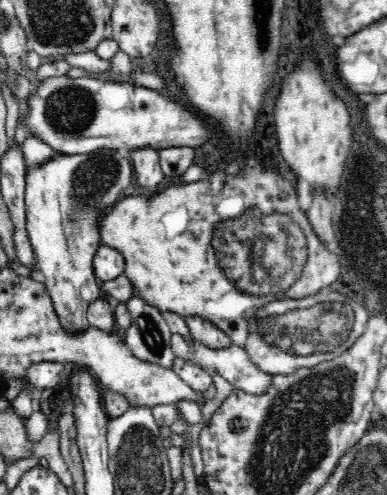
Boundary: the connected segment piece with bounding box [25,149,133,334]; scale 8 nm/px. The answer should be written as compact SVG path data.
M102 149L96 151L95 153L88 154L75 154L75 155L58 155L56 159L53 157L49 159L46 163L35 167L27 173L26 177L26 190L25 190L25 203L26 203L26 228L28 228L28 235L30 236L30 243L32 243L32 249L34 250L34 255L36 255L37 266L44 277L45 280L45 288L49 293L49 296L52 298L52 303L58 315L58 322L60 326L64 328L64 331L70 334L80 334L83 333L89 326L89 322L87 321L87 312L88 308L90 308L90 304L92 302L96 302L99 300L100 296L100 282L96 280L93 261L98 251L100 243L100 232L99 232L99 218L100 212L104 212L106 208L110 208L110 206L114 206L116 201L120 199L122 196L122 190L124 188L128 188L130 186L130 182L133 182L133 166L130 164L130 160L128 160L128 156L125 155L124 152L120 150L110 150L110 149Z

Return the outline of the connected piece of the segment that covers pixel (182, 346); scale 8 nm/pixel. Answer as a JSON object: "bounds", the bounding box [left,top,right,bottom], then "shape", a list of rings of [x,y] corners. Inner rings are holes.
{"bounds":[171,333,272,395],"shape":[[[172,333],[171,349],[174,353],[174,358],[182,358],[186,362],[198,365],[210,374],[219,374],[236,389],[242,390],[247,394],[260,395],[268,391],[272,375],[266,374],[258,369],[258,367],[250,361],[250,357],[248,357],[248,353],[246,353],[244,347],[232,343],[226,348],[210,348],[192,336],[190,336],[190,338],[184,338],[181,334]]]}

